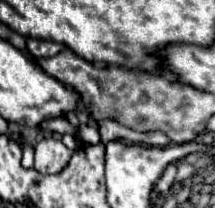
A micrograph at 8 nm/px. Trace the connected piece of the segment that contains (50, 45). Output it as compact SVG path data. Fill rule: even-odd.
M28 39L28 51L32 53L34 59L38 57L54 57L56 53L60 53L64 49L64 45L54 43L54 41L40 41L40 39Z

